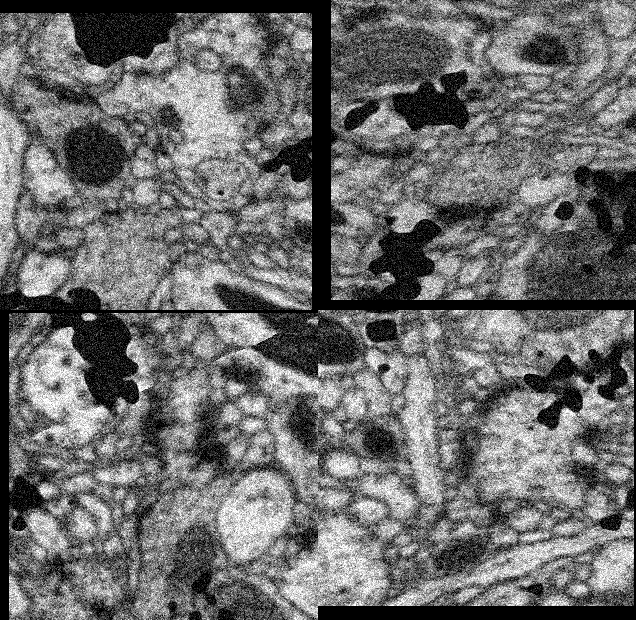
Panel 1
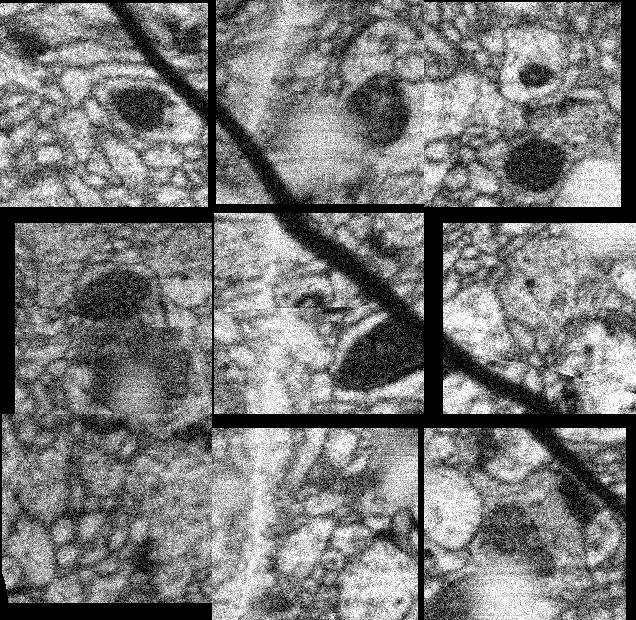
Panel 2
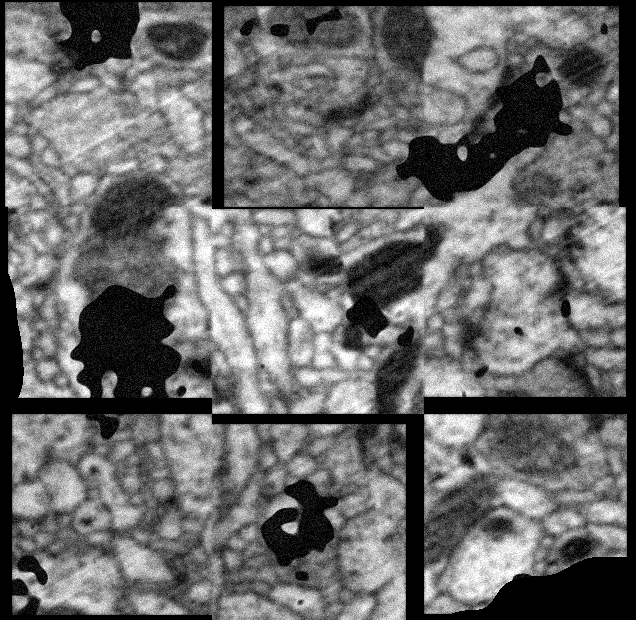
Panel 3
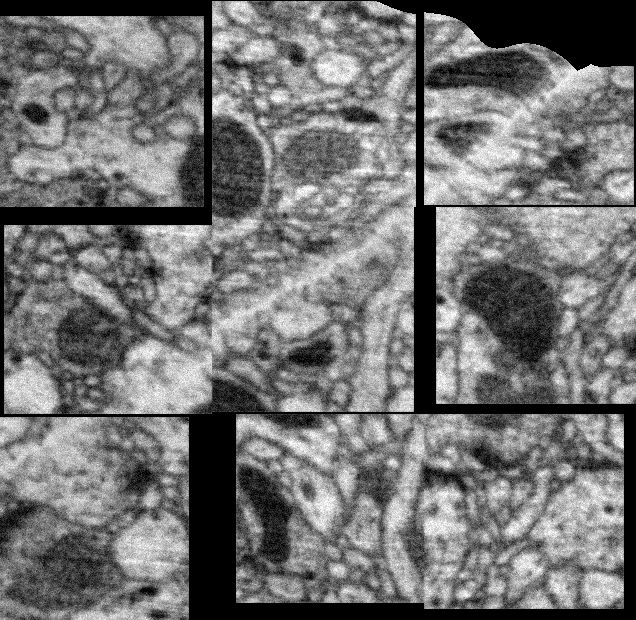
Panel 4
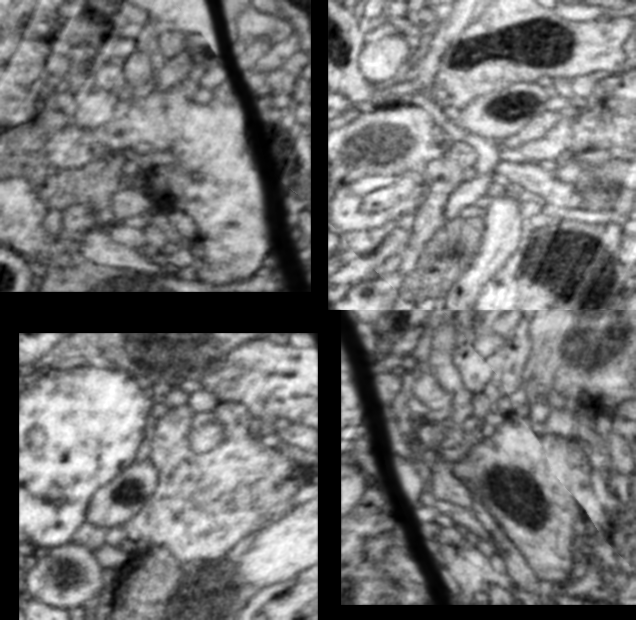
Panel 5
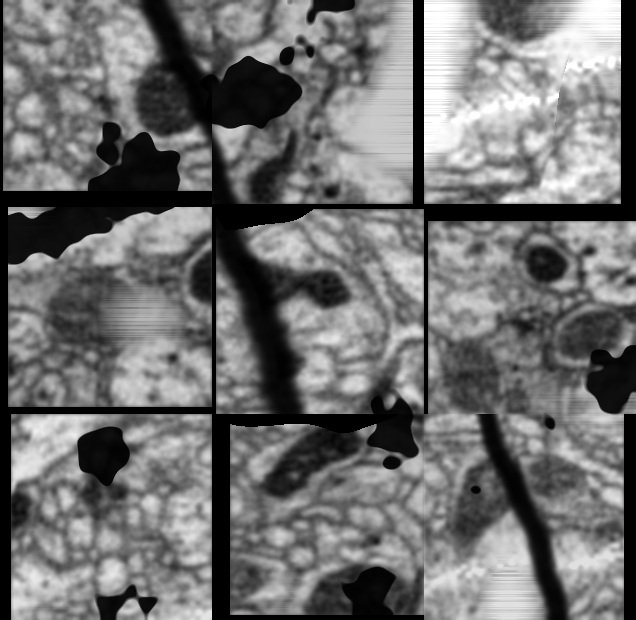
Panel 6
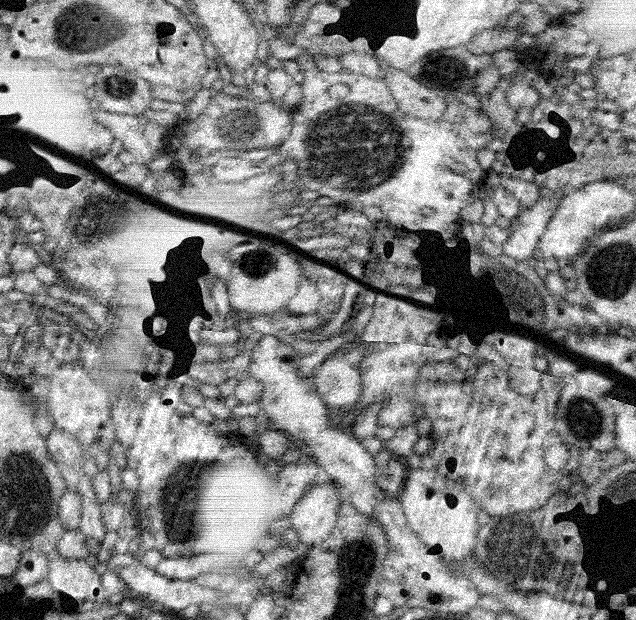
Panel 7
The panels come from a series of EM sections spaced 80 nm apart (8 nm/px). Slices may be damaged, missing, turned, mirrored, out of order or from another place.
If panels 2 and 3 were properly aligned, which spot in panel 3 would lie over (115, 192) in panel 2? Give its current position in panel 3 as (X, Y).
(156, 115)

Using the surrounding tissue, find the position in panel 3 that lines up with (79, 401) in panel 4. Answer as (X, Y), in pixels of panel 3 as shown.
(558, 233)

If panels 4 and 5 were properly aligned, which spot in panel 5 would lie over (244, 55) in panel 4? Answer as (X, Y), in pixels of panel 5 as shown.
(281, 48)

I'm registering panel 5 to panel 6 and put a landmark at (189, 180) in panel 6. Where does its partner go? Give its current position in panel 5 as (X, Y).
(522, 584)

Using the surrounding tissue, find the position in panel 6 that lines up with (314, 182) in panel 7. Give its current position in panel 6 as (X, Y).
(480, 31)

